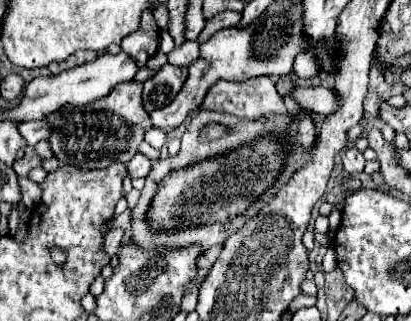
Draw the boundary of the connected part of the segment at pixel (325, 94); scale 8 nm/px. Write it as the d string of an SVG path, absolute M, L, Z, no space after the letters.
M323 82L317 88L301 88L297 86L293 90L293 98L299 102L299 106L309 108L317 114L331 114L339 108L339 100L333 88L333 82Z

